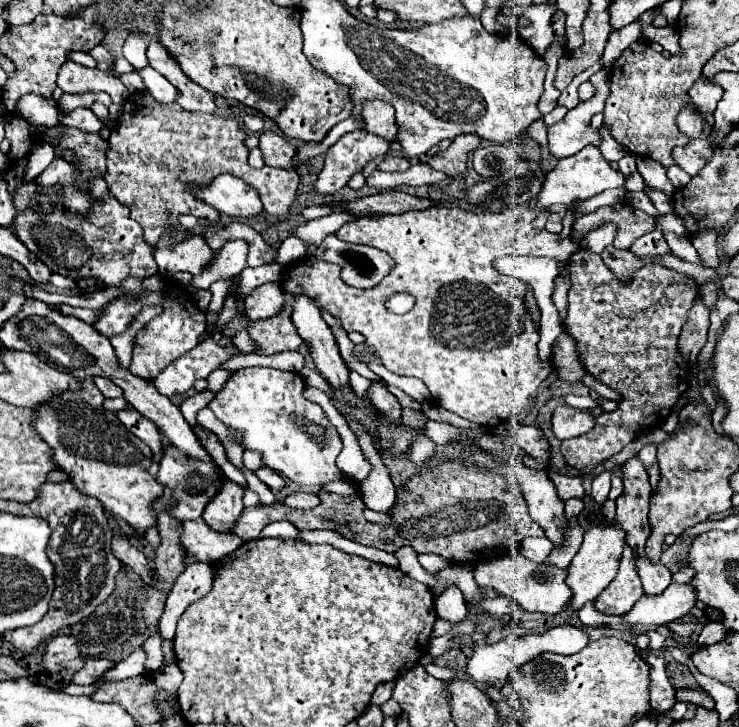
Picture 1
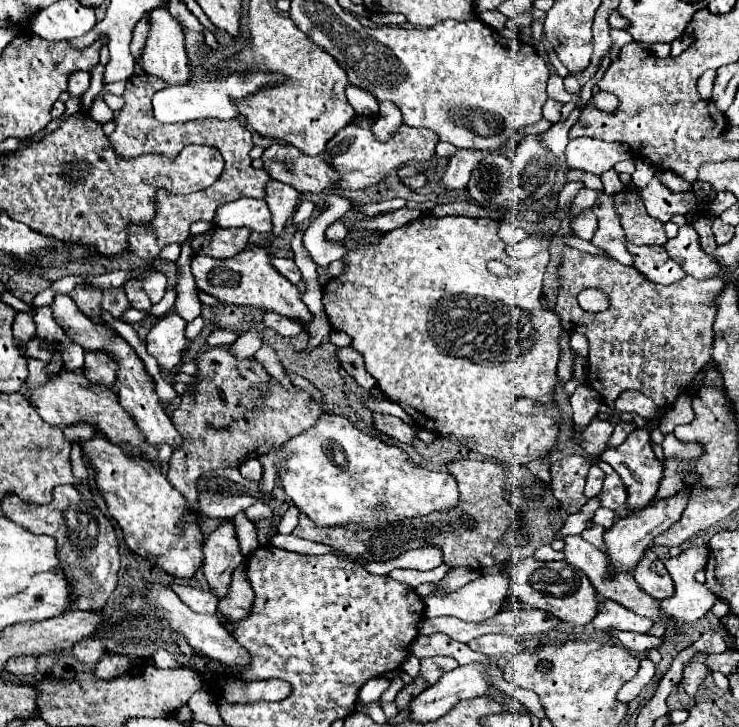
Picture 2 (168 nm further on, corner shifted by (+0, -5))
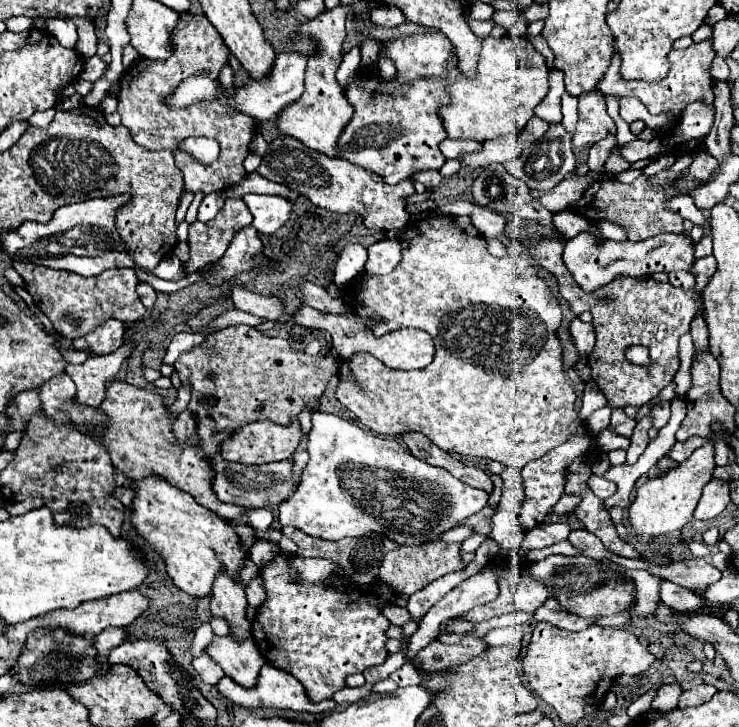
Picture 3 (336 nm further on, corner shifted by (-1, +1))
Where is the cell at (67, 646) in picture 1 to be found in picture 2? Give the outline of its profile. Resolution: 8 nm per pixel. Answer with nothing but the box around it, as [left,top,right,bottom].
[71,638,107,664]

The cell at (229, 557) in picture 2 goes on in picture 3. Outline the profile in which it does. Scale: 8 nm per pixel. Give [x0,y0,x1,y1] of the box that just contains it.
[210,572,250,638]

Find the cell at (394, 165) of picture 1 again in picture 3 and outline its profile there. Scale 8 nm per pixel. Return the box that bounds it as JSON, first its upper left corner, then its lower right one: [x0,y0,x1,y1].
[412,170,442,188]

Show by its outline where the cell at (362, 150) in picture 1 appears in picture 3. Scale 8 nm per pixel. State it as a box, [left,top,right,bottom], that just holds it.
[338,70,448,184]

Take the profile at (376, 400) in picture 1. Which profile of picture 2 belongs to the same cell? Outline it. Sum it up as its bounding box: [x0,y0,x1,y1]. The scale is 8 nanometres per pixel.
[373,414,417,446]

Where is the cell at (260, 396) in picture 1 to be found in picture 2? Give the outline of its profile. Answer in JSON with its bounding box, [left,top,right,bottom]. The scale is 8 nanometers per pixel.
[275,414,459,530]

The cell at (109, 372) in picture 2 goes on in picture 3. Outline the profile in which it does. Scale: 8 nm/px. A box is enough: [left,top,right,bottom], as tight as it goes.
[74,320,124,356]

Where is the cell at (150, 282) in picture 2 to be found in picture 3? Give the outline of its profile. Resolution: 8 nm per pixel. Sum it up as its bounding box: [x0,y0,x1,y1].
[136,282,157,308]

